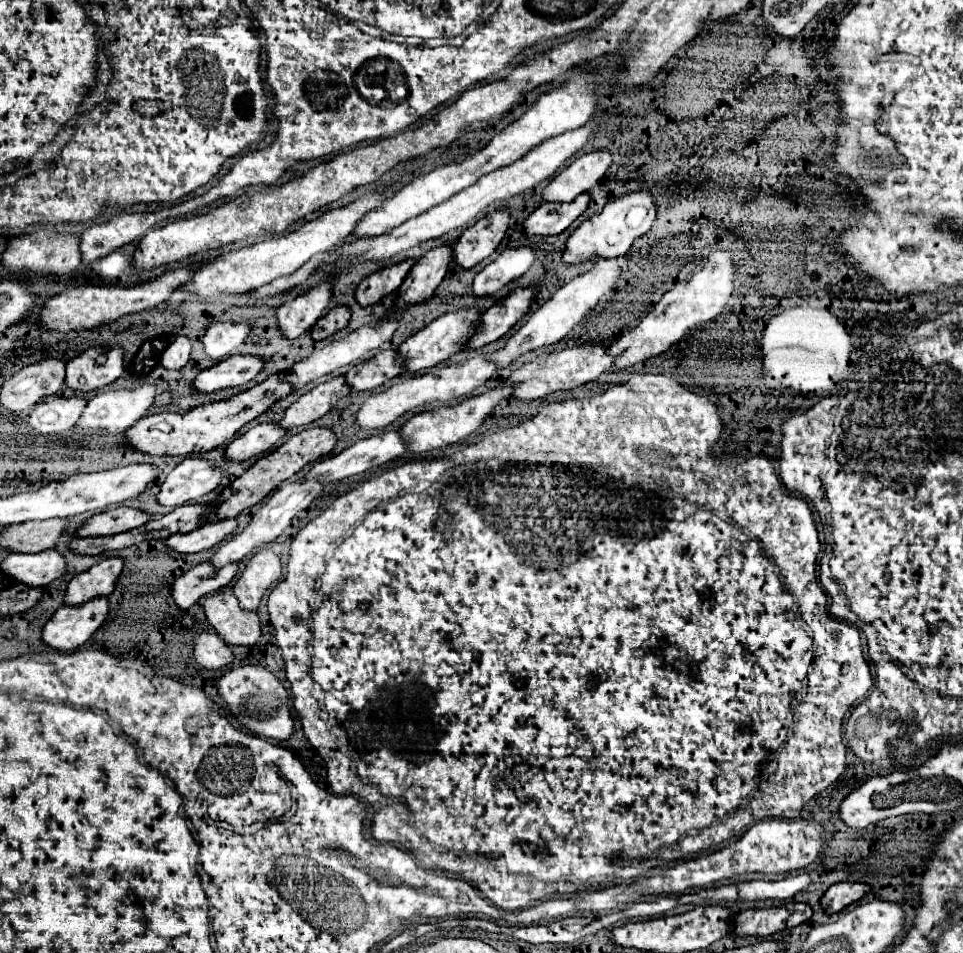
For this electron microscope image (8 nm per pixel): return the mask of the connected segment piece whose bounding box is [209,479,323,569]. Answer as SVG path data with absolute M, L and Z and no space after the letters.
M293 479L293 481L283 483L283 485L259 507L259 511L255 511L255 513L251 515L249 525L247 525L241 533L229 537L229 539L223 541L217 549L211 551L209 563L213 563L215 569L217 569L217 567L225 567L225 565L229 565L229 563L241 563L241 561L245 561L245 559L253 553L255 547L259 547L259 545L263 545L263 543L269 543L269 541L275 541L275 539L283 533L283 529L291 523L291 519L293 519L297 513L305 511L305 509L311 505L311 501L313 501L315 497L319 497L321 493L323 493L323 485L317 483L317 481L311 481L311 479L305 479L305 481L295 481L295 479Z

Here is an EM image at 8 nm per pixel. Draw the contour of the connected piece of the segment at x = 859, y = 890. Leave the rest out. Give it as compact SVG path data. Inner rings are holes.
M835 883L821 897L821 907L827 915L839 913L847 905L859 901L867 891L869 891L869 887L863 885L863 883Z

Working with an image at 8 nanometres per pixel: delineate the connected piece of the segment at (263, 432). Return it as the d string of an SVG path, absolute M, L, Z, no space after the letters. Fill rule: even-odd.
M259 423L225 447L225 459L241 463L251 457L269 453L285 437L285 433L287 431L281 429L279 423Z

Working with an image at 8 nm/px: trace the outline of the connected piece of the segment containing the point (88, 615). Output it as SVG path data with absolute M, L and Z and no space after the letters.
M99 597L79 607L59 607L45 623L41 639L45 645L59 651L75 651L81 647L105 621L109 599Z

